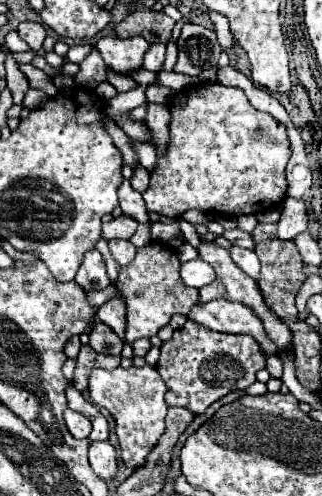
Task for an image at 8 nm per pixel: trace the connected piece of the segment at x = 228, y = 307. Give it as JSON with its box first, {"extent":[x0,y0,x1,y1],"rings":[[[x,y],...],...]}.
{"extent":[187,299,279,355],"rings":[[[217,299],[205,305],[195,305],[187,315],[199,325],[205,325],[219,333],[233,335],[251,335],[267,355],[277,355],[279,347],[267,337],[261,319],[253,313],[251,307],[235,301]]]}

